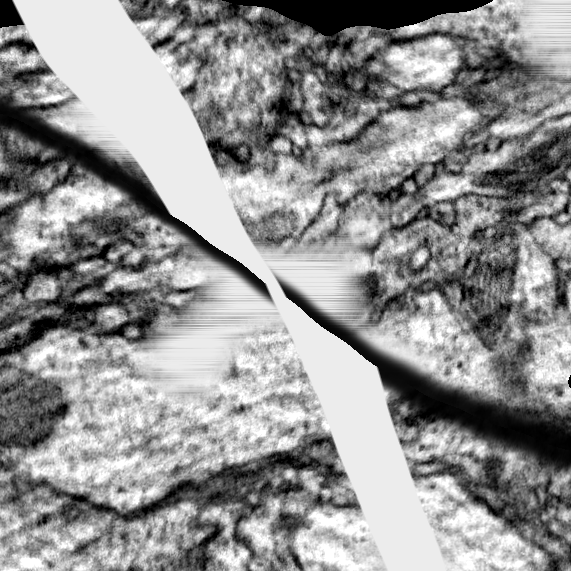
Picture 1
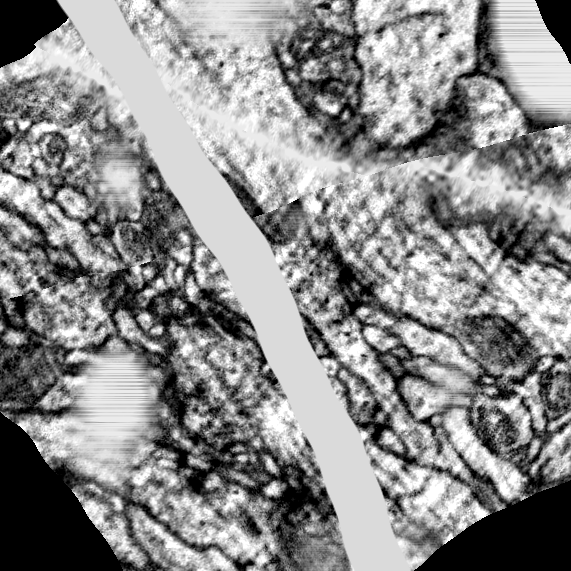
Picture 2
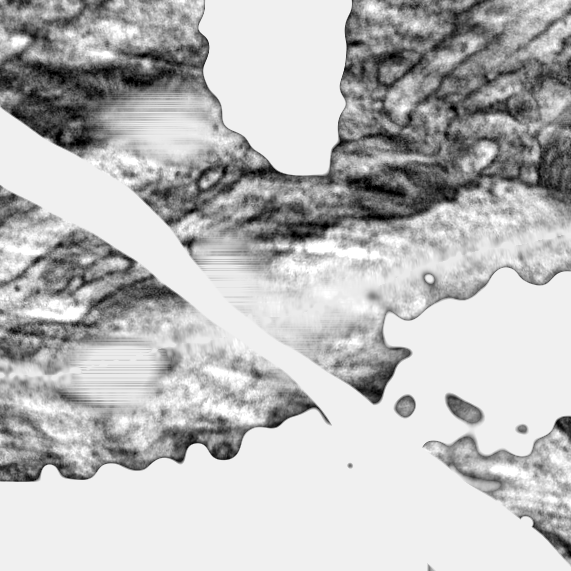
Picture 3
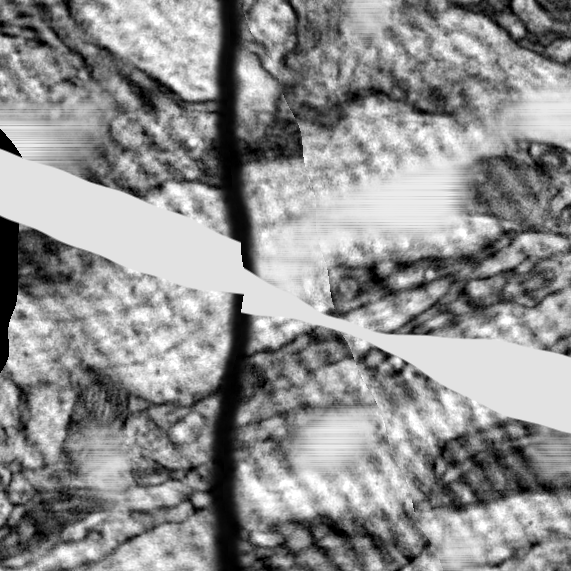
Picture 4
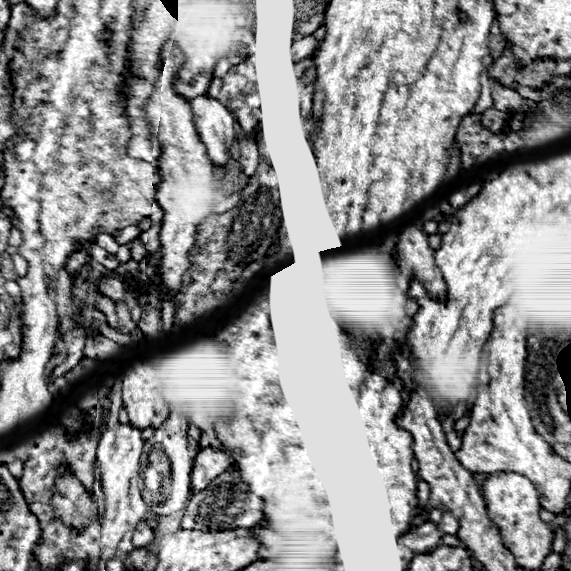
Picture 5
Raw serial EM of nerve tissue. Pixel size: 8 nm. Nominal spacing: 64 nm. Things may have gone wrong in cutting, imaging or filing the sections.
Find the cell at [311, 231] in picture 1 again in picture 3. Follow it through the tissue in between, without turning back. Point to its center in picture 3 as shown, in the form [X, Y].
[406, 94]

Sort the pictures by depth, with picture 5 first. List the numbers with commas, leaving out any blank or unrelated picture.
5, 2, 3, 4, 1

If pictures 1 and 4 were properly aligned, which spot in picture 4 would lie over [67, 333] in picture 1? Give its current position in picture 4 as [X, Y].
[456, 252]

